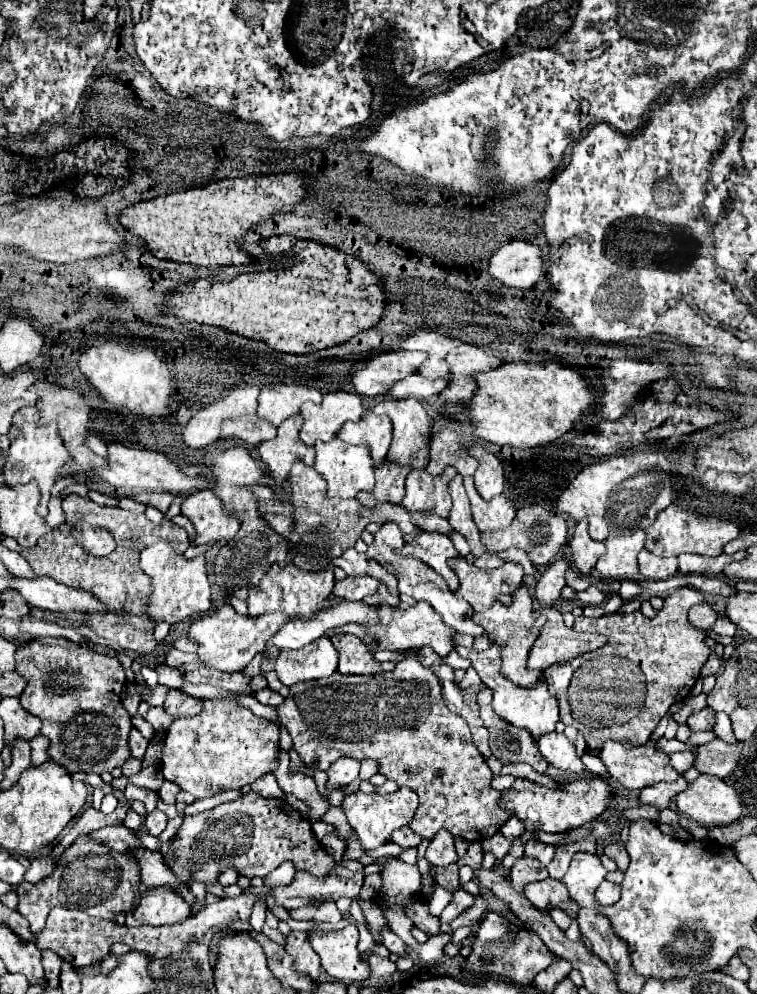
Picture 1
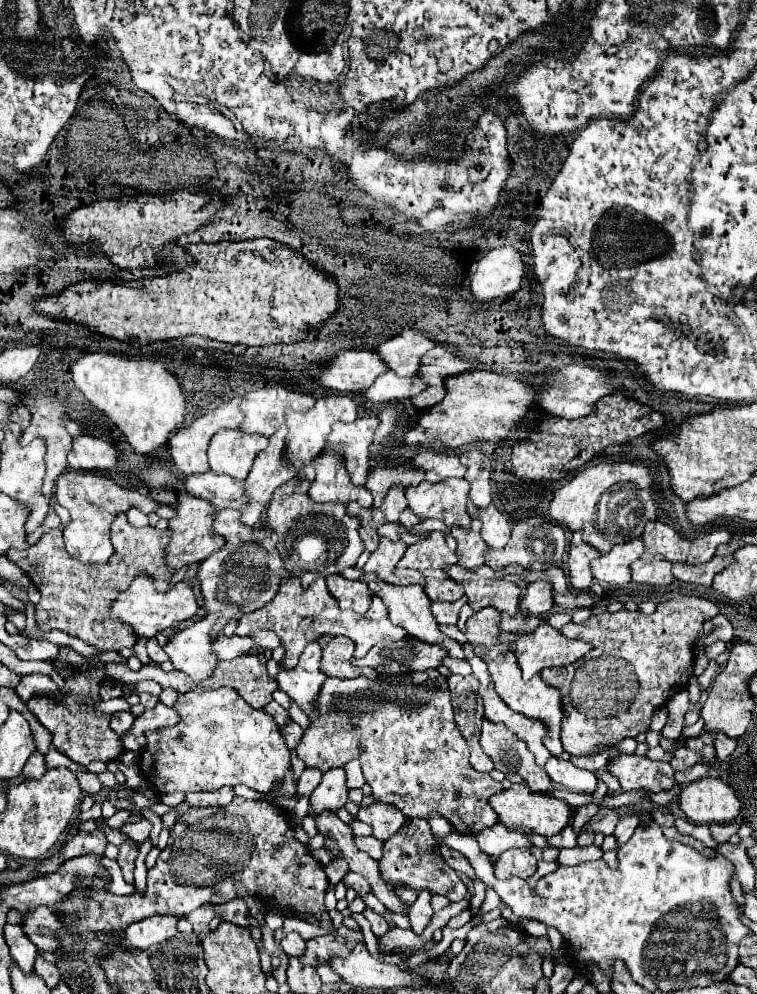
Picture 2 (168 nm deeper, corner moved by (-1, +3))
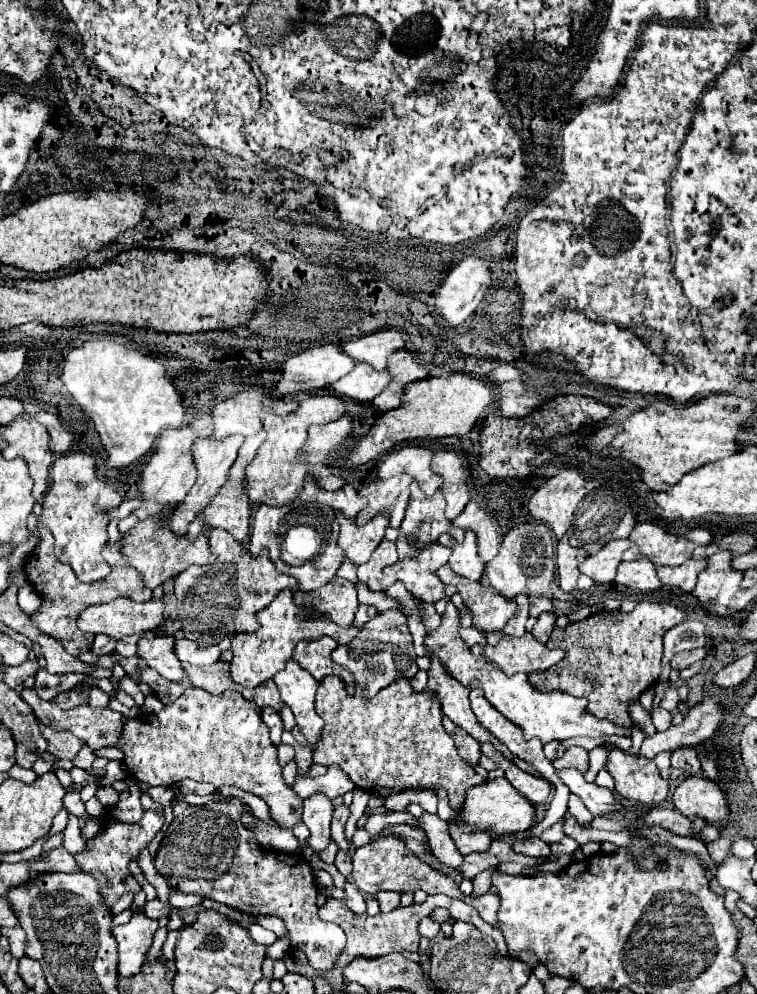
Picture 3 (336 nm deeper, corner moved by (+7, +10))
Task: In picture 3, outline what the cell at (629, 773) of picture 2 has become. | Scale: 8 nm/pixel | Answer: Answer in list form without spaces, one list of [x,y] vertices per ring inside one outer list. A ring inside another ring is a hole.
[[[619,748],[607,752],[607,770],[615,780],[617,794],[655,806],[667,798],[669,782],[659,776],[653,760],[627,754]]]

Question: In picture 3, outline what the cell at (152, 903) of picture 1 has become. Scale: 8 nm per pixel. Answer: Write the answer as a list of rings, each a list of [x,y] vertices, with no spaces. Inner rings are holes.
[[[141,912],[133,914],[127,924],[113,928],[113,936],[119,944],[119,976],[137,974],[141,970],[157,928],[159,922]]]

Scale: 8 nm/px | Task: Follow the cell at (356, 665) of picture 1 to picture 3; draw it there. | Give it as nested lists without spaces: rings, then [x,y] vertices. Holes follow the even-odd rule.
[[[329,636],[317,638],[317,640],[301,640],[297,644],[297,648],[293,650],[293,658],[297,658],[299,666],[305,668],[307,672],[311,672],[317,680],[321,680],[327,674],[337,674],[345,680],[349,694],[355,694],[353,688],[353,674],[341,666],[337,666],[331,660],[331,652],[337,648],[337,642]]]

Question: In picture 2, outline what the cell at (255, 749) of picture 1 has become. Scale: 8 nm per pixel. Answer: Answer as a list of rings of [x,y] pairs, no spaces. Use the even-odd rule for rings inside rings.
[[[195,687],[193,691],[179,695],[173,705],[181,715],[181,721],[173,727],[149,733],[147,745],[141,751],[139,759],[139,767],[145,779],[155,787],[157,793],[165,795],[173,791],[217,791],[225,785],[235,787],[239,783],[259,793],[271,793],[291,767],[291,751],[287,749],[285,739],[277,729],[273,717],[269,717],[263,709],[253,709],[251,705],[241,701],[235,689],[221,687],[207,691],[203,687]]]

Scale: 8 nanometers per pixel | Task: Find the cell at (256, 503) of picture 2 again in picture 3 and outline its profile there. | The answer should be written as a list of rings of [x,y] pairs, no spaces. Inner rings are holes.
[[[261,430],[259,434],[255,434],[255,436],[251,436],[251,438],[247,438],[247,440],[243,442],[243,446],[241,446],[241,450],[239,450],[239,456],[237,456],[237,460],[235,460],[235,464],[233,464],[233,470],[231,470],[231,474],[229,474],[229,482],[219,490],[219,494],[213,498],[213,502],[189,524],[189,532],[187,532],[189,538],[197,538],[197,534],[201,532],[201,528],[203,528],[205,524],[209,524],[209,526],[213,526],[213,528],[223,528],[223,530],[231,532],[239,542],[245,542],[247,532],[249,532],[249,516],[251,516],[251,500],[249,500],[249,496],[245,494],[245,492],[247,492],[247,490],[245,490],[245,468],[247,468],[247,464],[253,460],[253,456],[257,454],[257,450],[259,450],[259,446],[263,444],[265,436],[267,436],[267,432]]]

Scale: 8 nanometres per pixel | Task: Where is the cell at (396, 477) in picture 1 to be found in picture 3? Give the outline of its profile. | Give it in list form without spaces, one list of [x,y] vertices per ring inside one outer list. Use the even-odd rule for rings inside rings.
[[[337,512],[337,522],[341,526],[339,542],[341,548],[347,552],[347,558],[355,564],[365,564],[371,552],[383,540],[385,528],[389,526],[389,516],[377,514],[377,518],[371,518],[365,526],[357,526],[353,518]]]

